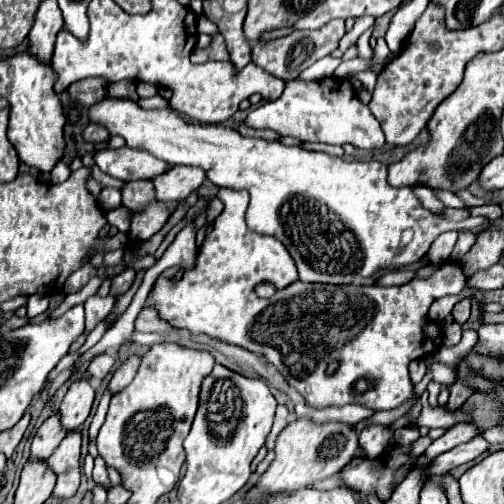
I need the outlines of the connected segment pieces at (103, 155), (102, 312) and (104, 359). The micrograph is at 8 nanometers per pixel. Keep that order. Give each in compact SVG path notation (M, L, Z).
M97 149L93 153L95 165L121 181L137 181L137 179L153 179L169 169L169 165L145 149Z
M93 295L85 301L85 313L87 313L87 327L85 327L85 337L89 337L89 333L95 329L95 325L105 319L109 315L109 311L113 309L115 299L113 297L99 297Z
M103 353L103 355L97 355L97 357L93 357L93 359L91 359L91 363L89 363L87 371L91 373L93 381L95 381L95 383L99 383L99 381L101 381L109 371L111 371L113 363L115 363L115 359L113 359L109 353Z

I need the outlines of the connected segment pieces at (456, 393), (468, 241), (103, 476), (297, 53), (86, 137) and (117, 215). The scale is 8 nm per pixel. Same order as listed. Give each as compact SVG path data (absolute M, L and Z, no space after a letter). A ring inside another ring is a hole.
M453 383L453 385L449 387L449 391L451 391L451 397L449 397L447 405L445 405L447 411L459 409L459 407L465 403L465 399L471 395L471 389L467 389L463 383Z
M461 231L458 234L458 239L455 244L455 247L452 251L451 258L455 261L461 259L469 249L473 246L473 243L477 241L479 233L471 233L471 231Z
M101 457L94 459L93 477L95 481L99 481L105 489L109 487L109 479L107 479L107 466Z
M333 19L325 27L321 27L317 31L291 31L287 37L281 37L281 39L259 41L259 43L253 45L251 57L253 57L253 63L257 63L265 71L269 71L271 75L275 75L275 77L279 77L283 81L291 81L303 69L313 65L317 59L321 59L321 57L329 55L333 49L337 49L339 39L343 35L345 35L345 21Z
M87 125L83 131L83 141L85 143L93 143L93 145L103 145L109 139L107 129L103 129L101 125Z
M123 205L106 213L108 224L116 227L119 232L127 232L129 230L131 216L132 211Z

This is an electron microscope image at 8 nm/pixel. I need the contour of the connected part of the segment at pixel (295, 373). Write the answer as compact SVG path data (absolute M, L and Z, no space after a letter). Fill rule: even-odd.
M219 189L219 199L225 203L225 209L223 209L223 213L215 219L215 223L213 223L213 233L209 233L209 237L205 239L203 249L199 249L195 267L193 267L191 271L183 273L181 281L177 281L177 283L173 283L171 279L159 277L159 279L155 281L151 293L149 293L147 303L155 305L157 311L159 311L159 315L161 315L163 319L167 319L171 325L179 327L179 329L189 329L191 333L207 333L207 335L211 335L211 337L215 337L215 339L221 339L221 341L245 347L245 349L249 349L249 351L261 351L261 353L265 353L267 359L269 359L269 363L273 363L273 365L279 369L279 373L289 381L289 385L295 387L295 389L305 397L307 405L311 405L313 409L343 407L343 405L349 405L349 403L351 403L351 405L363 405L363 407L373 409L373 411L387 411L387 409L401 407L403 403L409 403L409 401L413 403L413 401L417 401L417 395L415 395L415 391L413 391L413 383L411 383L407 365L409 365L409 361L419 359L419 357L423 357L423 355L429 355L429 353L433 353L433 351L437 349L439 341L431 339L431 337L425 333L425 327L427 327L427 311L429 311L429 307L431 307L431 303L433 303L435 299L445 297L445 295L451 295L451 293L461 293L461 291L463 291L465 279L467 279L467 277L463 275L461 265L459 265L459 263L453 263L453 261L451 261L451 263L445 261L431 277L427 277L427 279L415 277L415 279L411 279L409 283L405 283L405 285L395 285L395 287L373 287L373 285L353 285L353 283L351 283L351 285L345 285L345 287L337 287L337 285L303 283L303 281L293 283L293 281L297 279L297 269L295 269L295 263L293 263L289 251L285 251L285 247L279 243L279 239L273 239L273 236L269 235L257 235L257 233L249 231L249 227L247 227L247 223L245 223L245 211L247 211L247 205L249 205L249 191L247 191L247 189ZM261 281L271 281L271 283L275 283L277 289L281 289L281 291L277 291L271 299L261 299L261 297L257 297L254 292L255 285L261 283Z

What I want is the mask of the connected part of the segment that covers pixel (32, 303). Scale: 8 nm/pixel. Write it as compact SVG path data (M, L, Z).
M35 294L29 297L27 303L27 316L34 317L48 309L49 296L43 294Z

